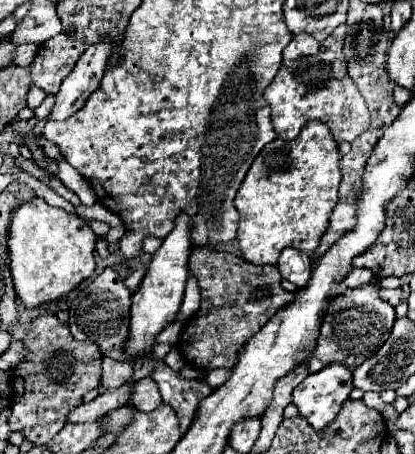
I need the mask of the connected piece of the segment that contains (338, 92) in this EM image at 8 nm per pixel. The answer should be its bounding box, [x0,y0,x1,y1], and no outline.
[264,24,370,142]

